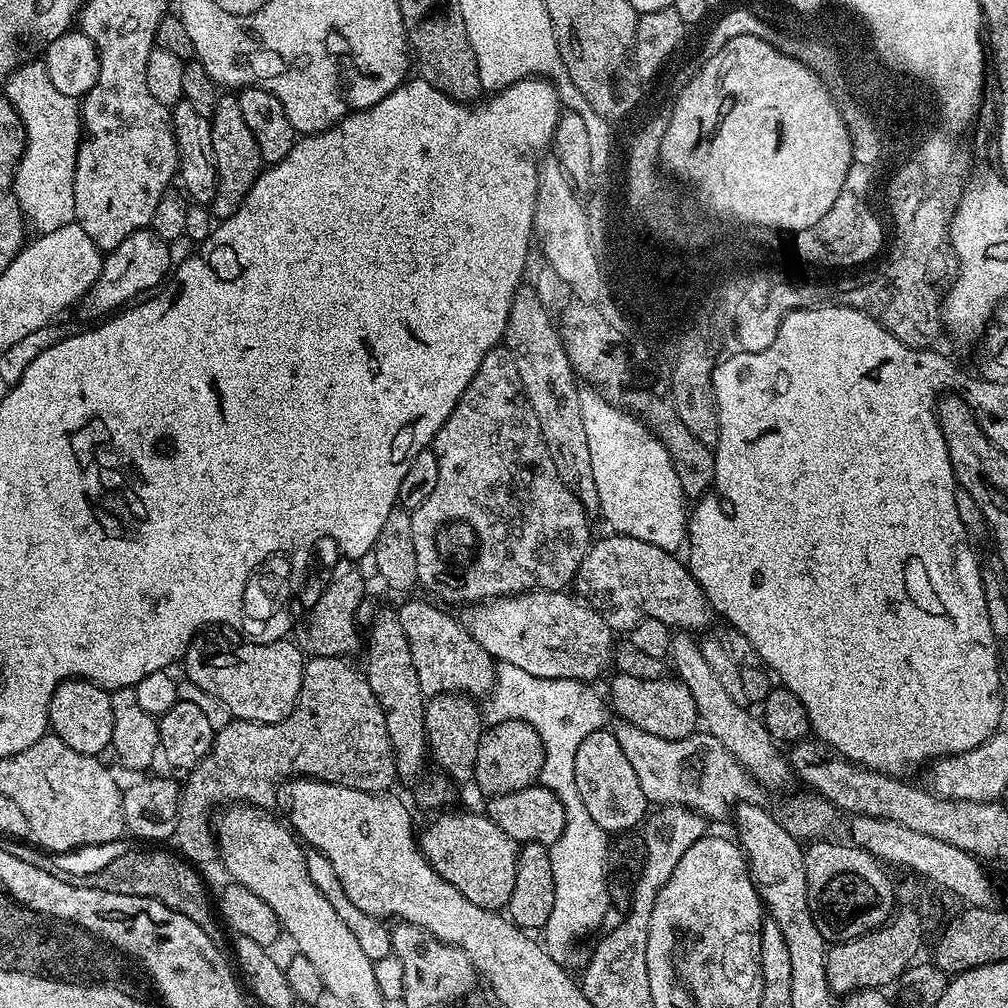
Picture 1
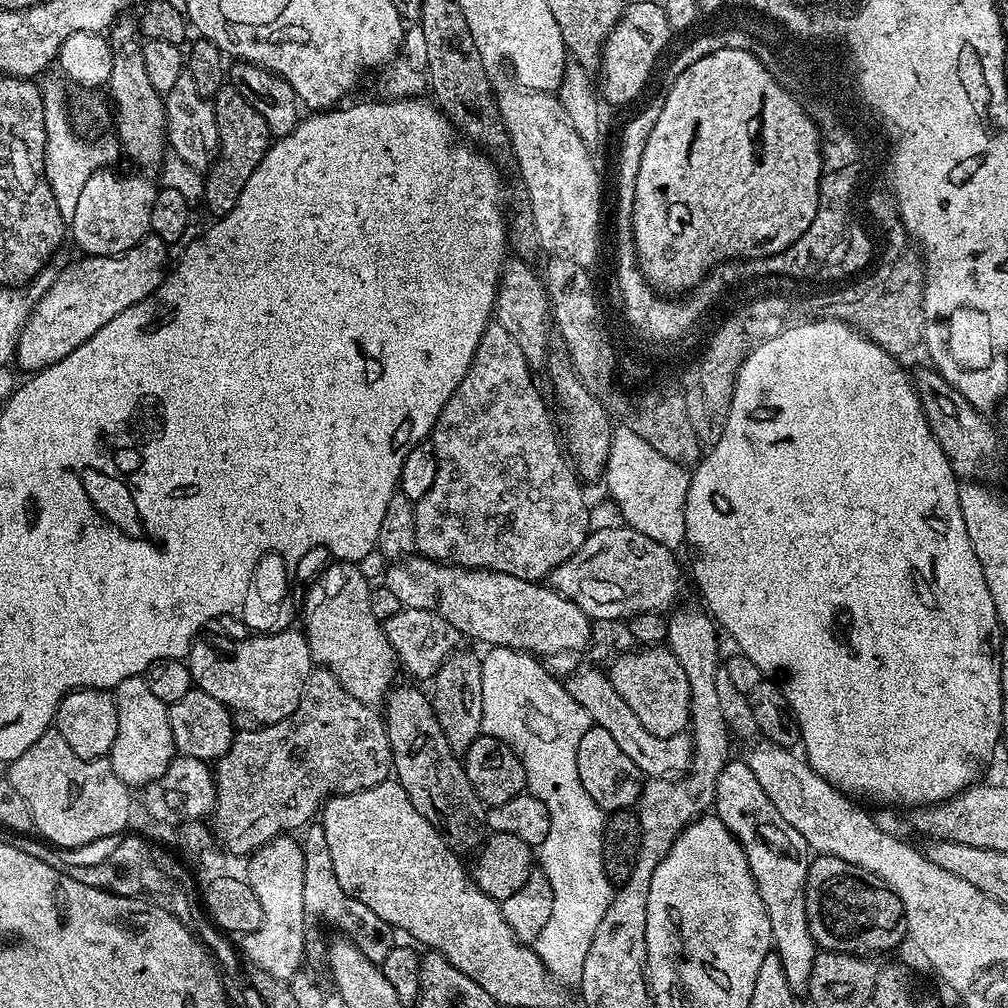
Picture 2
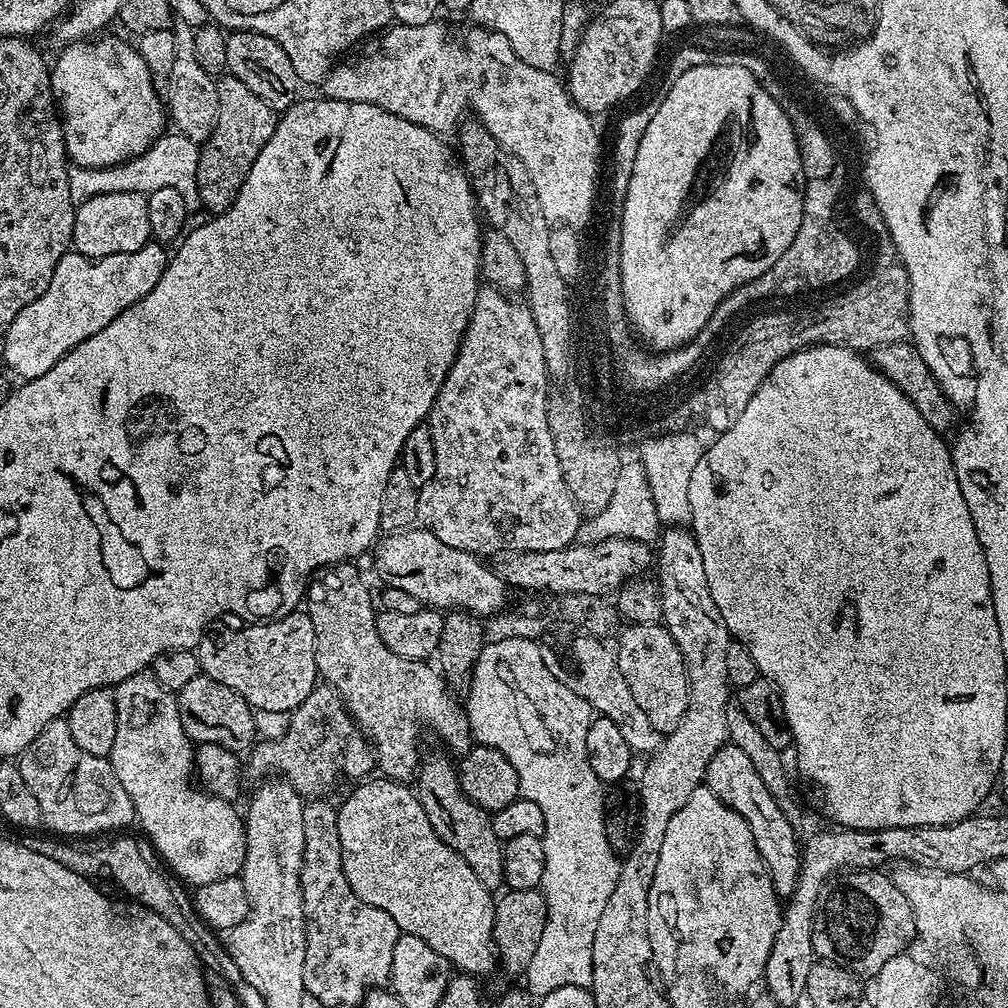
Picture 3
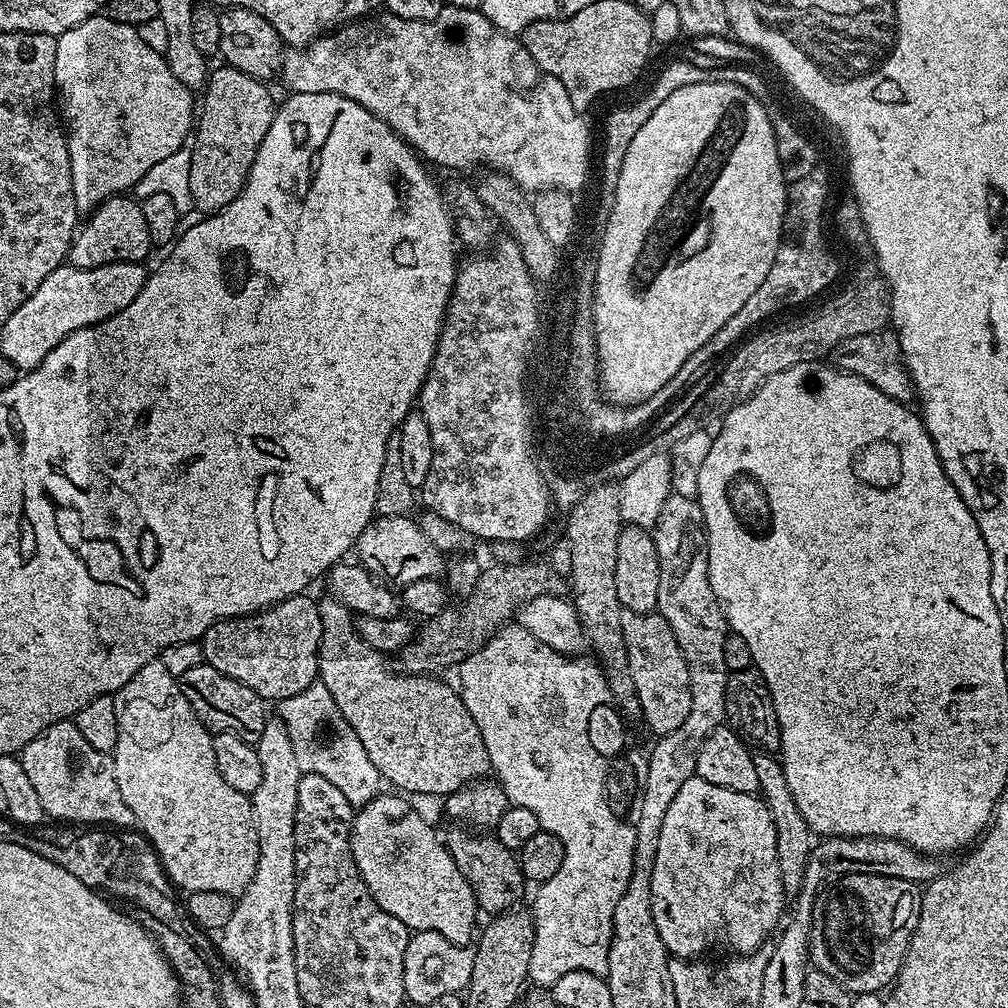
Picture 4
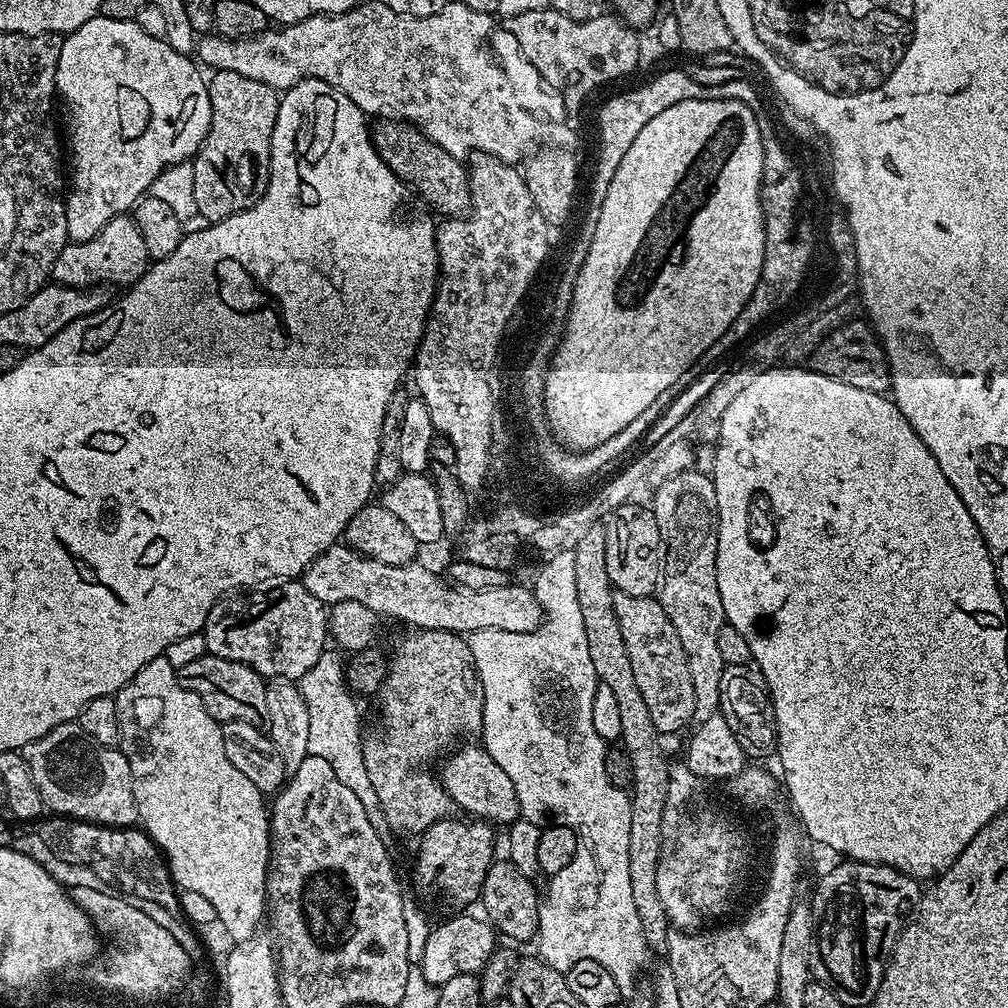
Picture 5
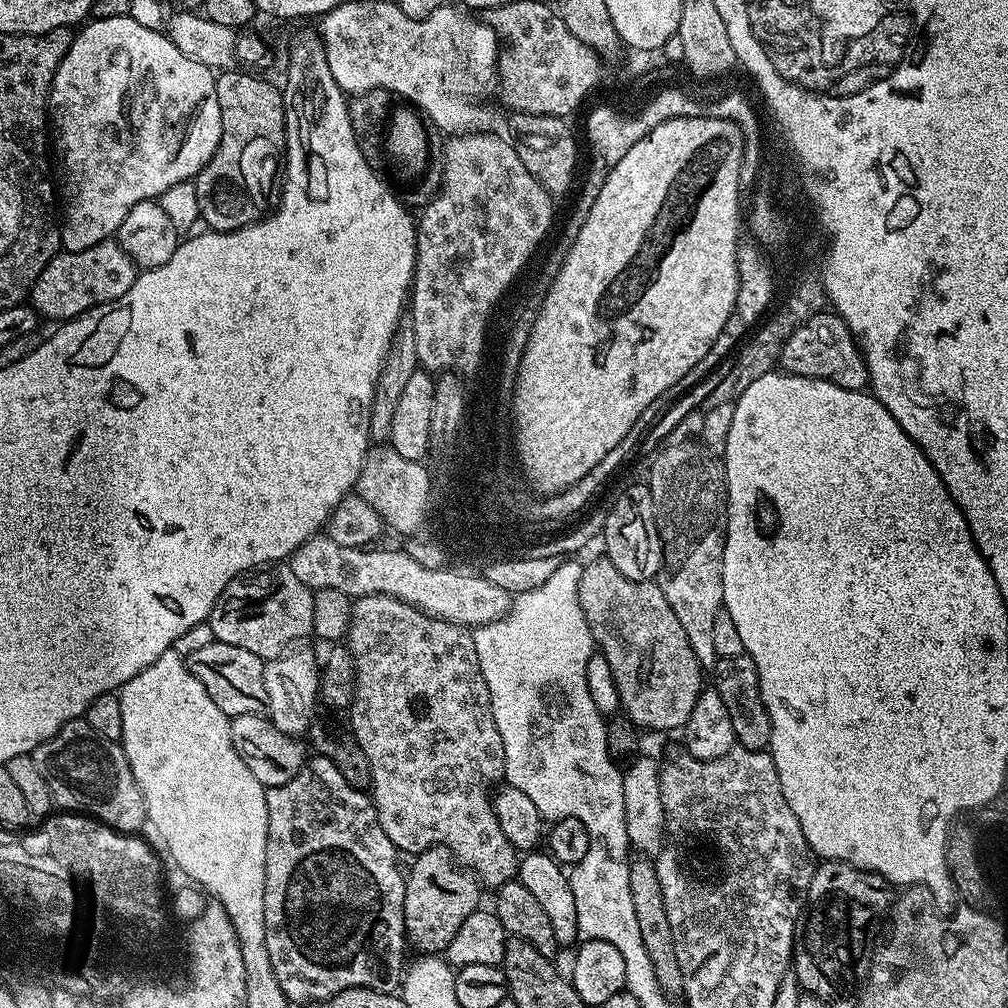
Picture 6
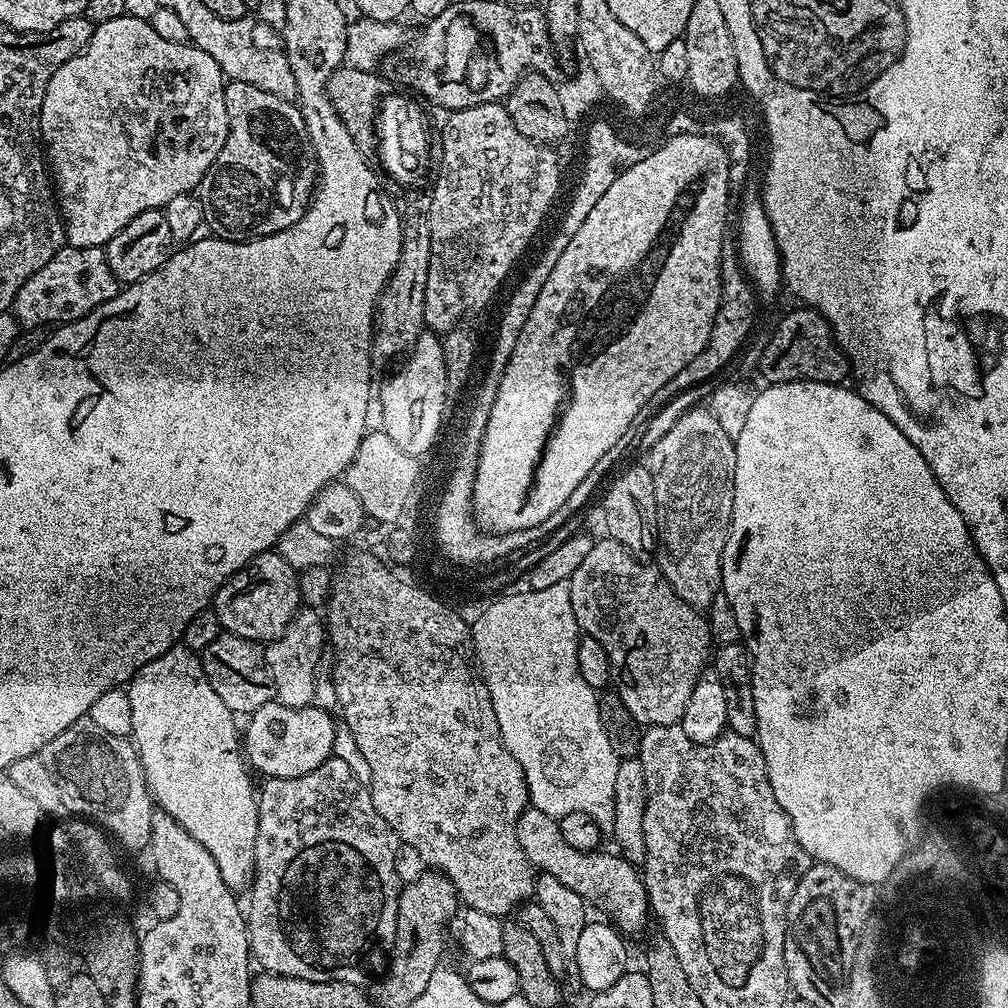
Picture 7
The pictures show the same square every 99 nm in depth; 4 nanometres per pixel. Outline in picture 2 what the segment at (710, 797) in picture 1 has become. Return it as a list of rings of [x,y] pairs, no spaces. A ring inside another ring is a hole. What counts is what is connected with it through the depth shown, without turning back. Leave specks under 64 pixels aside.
[[[588,666],[581,676],[567,681],[568,692],[580,706],[590,714],[593,725],[606,730],[618,742],[619,749],[634,762],[640,773],[648,778],[672,778],[683,774],[692,766],[692,737],[687,731],[677,734],[674,738],[665,738],[658,734],[650,734],[642,722],[638,722],[638,714],[626,706],[622,694],[614,690],[607,675],[599,667]]]

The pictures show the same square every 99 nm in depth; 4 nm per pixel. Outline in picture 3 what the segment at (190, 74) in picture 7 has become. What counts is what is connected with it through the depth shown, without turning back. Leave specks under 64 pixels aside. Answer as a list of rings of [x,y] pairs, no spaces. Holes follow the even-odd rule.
[[[100,34],[95,38],[87,38],[85,40],[78,40],[75,44],[65,44],[59,50],[60,57],[50,64],[50,71],[52,73],[52,95],[56,101],[58,115],[62,121],[64,129],[64,149],[68,152],[69,161],[78,168],[109,168],[115,164],[120,164],[124,160],[129,160],[132,156],[142,154],[151,146],[159,136],[164,135],[166,131],[166,104],[160,96],[156,93],[157,81],[154,79],[152,71],[146,66],[146,62],[142,60],[142,54],[138,54],[138,50],[131,43],[128,44],[124,40],[119,40],[116,36],[108,36],[109,34]]]

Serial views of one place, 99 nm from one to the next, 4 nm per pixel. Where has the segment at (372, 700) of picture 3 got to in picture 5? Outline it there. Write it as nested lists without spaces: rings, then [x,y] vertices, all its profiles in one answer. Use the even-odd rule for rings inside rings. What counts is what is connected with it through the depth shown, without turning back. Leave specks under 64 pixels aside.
[[[479,743],[459,748],[443,761],[444,769],[438,772],[438,779],[453,805],[468,812],[464,814],[469,817],[487,820],[493,826],[507,826],[521,819],[518,798],[514,794],[514,782],[506,778],[502,766],[498,766],[498,762],[494,762],[494,758],[490,758],[490,754]]]

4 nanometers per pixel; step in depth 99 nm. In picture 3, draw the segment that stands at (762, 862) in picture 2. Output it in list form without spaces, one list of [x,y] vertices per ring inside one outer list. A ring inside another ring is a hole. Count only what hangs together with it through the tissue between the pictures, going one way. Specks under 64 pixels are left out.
[[[730,742],[723,744],[714,758],[710,758],[710,766],[706,766],[704,784],[722,803],[730,806],[730,810],[746,818],[746,826],[750,826],[750,834],[754,834],[754,846],[758,846],[758,854],[770,873],[770,882],[776,895],[781,898],[789,896],[798,882],[802,844],[799,839],[796,841],[793,821],[782,814],[778,802],[770,794],[770,790],[766,790],[762,778],[754,774],[749,756]]]

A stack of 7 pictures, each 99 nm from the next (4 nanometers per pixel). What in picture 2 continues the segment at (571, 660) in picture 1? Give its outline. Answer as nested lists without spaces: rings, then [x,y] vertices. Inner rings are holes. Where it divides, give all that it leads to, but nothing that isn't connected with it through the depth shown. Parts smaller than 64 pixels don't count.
[[[419,554],[407,555],[388,566],[388,573],[382,578],[382,584],[398,598],[402,608],[430,610],[446,618],[446,622],[450,622],[450,626],[461,637],[469,636],[472,640],[481,640],[484,646],[516,648],[519,652],[531,652],[540,658],[589,647],[593,621],[574,602],[543,583],[514,578],[514,574],[491,572],[485,568],[461,568],[458,564],[429,560],[427,556]]]

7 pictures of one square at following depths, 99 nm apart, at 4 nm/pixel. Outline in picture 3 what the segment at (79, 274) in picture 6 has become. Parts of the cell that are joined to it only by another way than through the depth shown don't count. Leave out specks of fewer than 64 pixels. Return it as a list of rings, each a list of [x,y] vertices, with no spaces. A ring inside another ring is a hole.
[[[115,192],[114,194],[98,194],[94,198],[76,205],[72,248],[83,256],[89,256],[91,260],[106,258],[110,254],[130,254],[134,250],[142,250],[142,246],[151,240],[152,231],[150,230],[148,197],[145,193]]]

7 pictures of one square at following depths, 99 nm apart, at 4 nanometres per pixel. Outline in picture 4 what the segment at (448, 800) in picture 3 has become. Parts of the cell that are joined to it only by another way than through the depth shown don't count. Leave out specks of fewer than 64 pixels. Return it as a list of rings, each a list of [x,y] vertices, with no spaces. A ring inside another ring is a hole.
[[[452,828],[448,836],[446,832],[446,843],[458,870],[464,872],[474,890],[477,909],[481,913],[495,914],[505,912],[507,908],[517,907],[523,901],[520,899],[523,898],[526,887],[517,853],[497,842],[495,835],[481,834],[479,831],[464,828]]]

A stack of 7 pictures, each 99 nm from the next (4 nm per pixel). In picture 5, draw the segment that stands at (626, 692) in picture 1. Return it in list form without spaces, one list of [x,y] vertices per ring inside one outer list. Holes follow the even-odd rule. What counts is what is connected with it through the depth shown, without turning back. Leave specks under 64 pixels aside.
[[[617,591],[614,598],[614,614],[618,614],[618,627],[622,630],[622,642],[626,644],[626,655],[630,658],[630,666],[634,668],[634,679],[638,682],[638,691],[646,702],[646,710],[650,710],[650,719],[662,734],[676,732],[679,728],[687,729],[693,723],[694,714],[694,682],[690,682],[690,666],[686,650],[682,650],[682,642],[678,642],[678,630],[674,630],[674,622],[666,618],[666,610],[659,599],[652,596],[631,597],[630,594]]]

